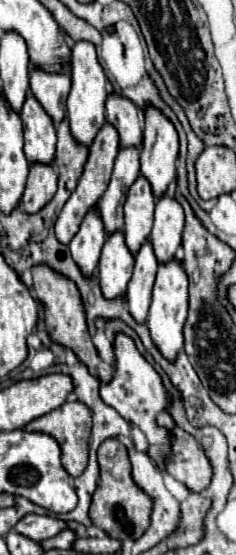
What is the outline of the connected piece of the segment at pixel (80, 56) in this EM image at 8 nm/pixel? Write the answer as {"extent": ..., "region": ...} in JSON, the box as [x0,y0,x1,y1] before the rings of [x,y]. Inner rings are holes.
{"extent":[67,42,109,146],"region":[[[75,42],[71,62],[73,62],[73,70],[71,70],[71,92],[67,96],[67,118],[69,118],[73,140],[77,144],[91,146],[91,140],[105,124],[105,100],[109,96],[107,78],[103,74],[101,64],[97,62],[95,46],[91,42]]]}

